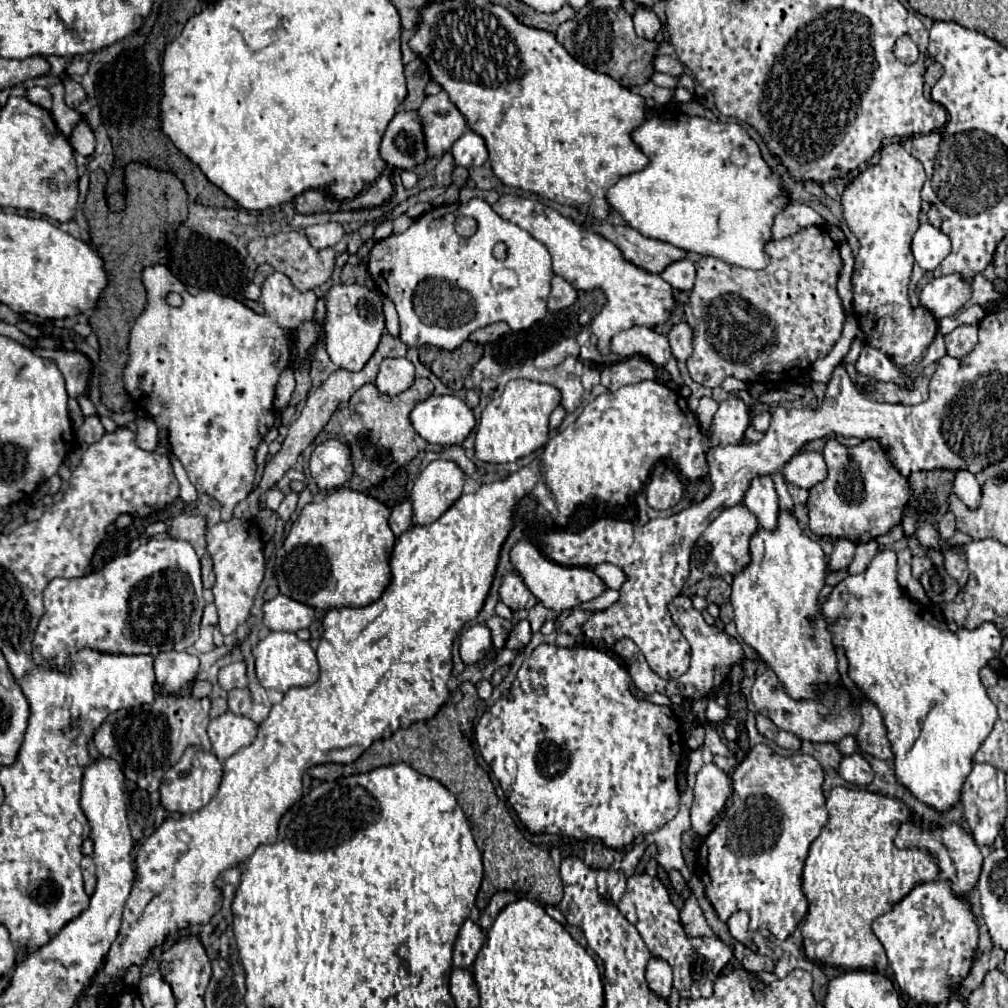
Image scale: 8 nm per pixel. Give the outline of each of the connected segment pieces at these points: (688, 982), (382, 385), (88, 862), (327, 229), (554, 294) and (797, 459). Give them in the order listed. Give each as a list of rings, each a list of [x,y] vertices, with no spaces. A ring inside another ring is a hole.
[[[648,874],[628,878],[626,892],[618,904],[622,916],[636,926],[642,940],[646,942],[652,956],[664,958],[674,970],[674,988],[682,998],[708,998],[712,994],[712,982],[720,974],[720,970],[734,956],[732,946],[722,942],[718,936],[702,936],[688,938],[678,918],[676,906],[670,902],[670,896],[658,878],[650,878]]]
[[[386,358],[380,364],[376,386],[382,394],[396,396],[414,382],[414,364],[408,358]]]
[[[92,856],[82,858],[82,874],[84,874],[84,888],[86,888],[88,896],[92,896],[94,888],[96,888],[96,864],[94,864]]]
[[[328,222],[328,224],[308,226],[306,236],[314,248],[328,248],[328,246],[334,246],[342,240],[344,230],[338,222]]]
[[[560,276],[552,278],[552,290],[548,296],[548,310],[568,308],[576,300],[576,290]]]
[[[798,452],[784,468],[782,474],[786,482],[798,486],[798,488],[812,488],[826,480],[828,468],[824,462],[824,456],[820,452]]]

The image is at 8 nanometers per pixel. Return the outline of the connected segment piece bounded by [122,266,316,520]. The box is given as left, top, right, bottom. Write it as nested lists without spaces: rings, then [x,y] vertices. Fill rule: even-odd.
[[[166,266],[144,268],[142,284],[148,294],[148,304],[130,332],[130,354],[122,376],[124,388],[158,424],[160,444],[170,444],[172,454],[182,462],[198,492],[214,498],[220,504],[222,520],[230,520],[234,506],[254,488],[258,470],[256,448],[276,420],[274,388],[280,372],[292,364],[292,338],[286,336],[286,330],[294,332],[300,322],[314,316],[316,294],[296,290],[288,276],[274,272],[262,284],[260,304],[266,314],[256,314],[242,302],[212,290],[202,290],[198,296],[188,294],[186,286],[174,278]],[[170,292],[182,294],[184,304],[180,308],[166,304],[166,294]]]

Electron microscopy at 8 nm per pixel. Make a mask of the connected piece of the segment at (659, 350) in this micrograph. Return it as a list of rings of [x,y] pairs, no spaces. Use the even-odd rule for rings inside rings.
[[[632,326],[628,330],[618,332],[612,338],[612,352],[618,354],[620,358],[630,358],[634,354],[640,354],[652,360],[656,366],[664,366],[672,356],[668,338],[646,326]]]

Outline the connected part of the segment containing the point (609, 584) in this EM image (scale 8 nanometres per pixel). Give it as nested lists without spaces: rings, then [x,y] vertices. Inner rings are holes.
[[[600,564],[594,568],[594,572],[598,572],[598,576],[602,578],[606,590],[618,590],[624,582],[624,572],[620,572],[620,568],[616,568],[614,564]]]

